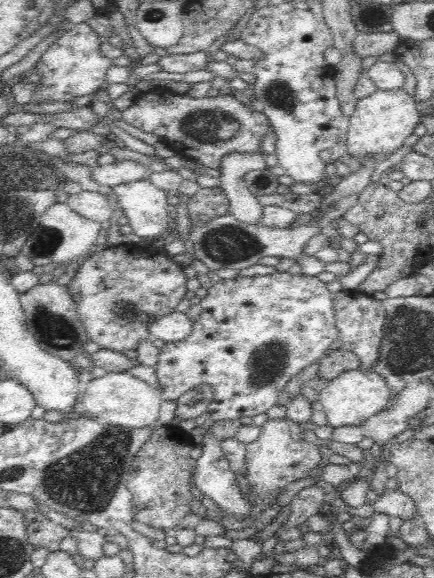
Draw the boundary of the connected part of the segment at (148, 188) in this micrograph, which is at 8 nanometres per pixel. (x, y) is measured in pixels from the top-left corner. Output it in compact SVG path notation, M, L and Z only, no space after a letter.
M149 178L132 180L112 187L115 194L116 205L122 208L128 217L129 225L133 228L133 234L140 238L156 238L168 228L169 205L166 203L167 192L158 188Z

